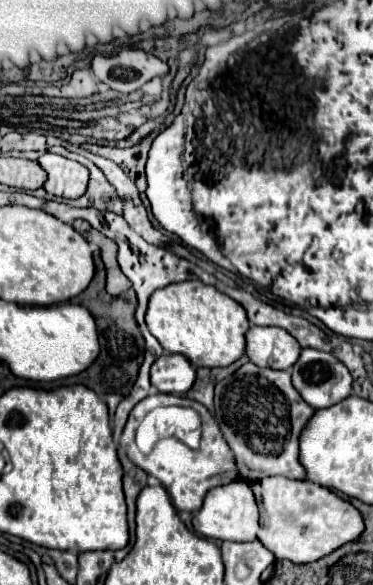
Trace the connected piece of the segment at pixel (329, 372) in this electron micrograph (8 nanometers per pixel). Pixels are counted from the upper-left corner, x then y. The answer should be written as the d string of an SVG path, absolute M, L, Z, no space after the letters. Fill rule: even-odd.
M304 348L300 352L300 358L296 360L296 364L290 368L292 374L292 386L300 392L300 396L306 400L306 404L310 404L312 408L328 408L338 404L340 400L350 396L352 390L352 376L348 372L348 368L336 360L332 354L314 350L314 348Z

